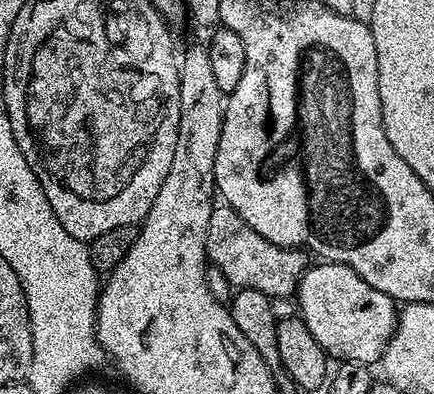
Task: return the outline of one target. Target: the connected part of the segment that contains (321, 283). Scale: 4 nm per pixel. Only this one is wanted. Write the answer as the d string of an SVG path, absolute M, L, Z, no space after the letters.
M317 261L314 267L306 266L295 292L296 299L301 306L299 318L311 329L311 337L319 341L326 356L337 361L376 364L397 328L398 308L394 299L367 285L355 269L342 263Z

